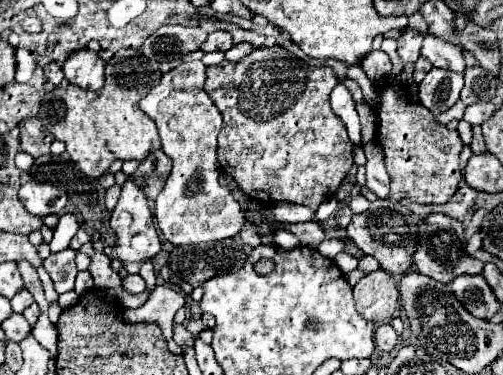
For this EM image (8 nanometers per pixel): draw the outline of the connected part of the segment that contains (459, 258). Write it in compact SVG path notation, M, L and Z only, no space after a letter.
M433 213L425 221L421 221L419 233L421 233L421 249L413 257L415 257L415 269L421 275L431 277L439 283L451 283L457 275L481 275L483 273L483 263L475 261L465 251L465 235L463 235L463 225L459 221Z

